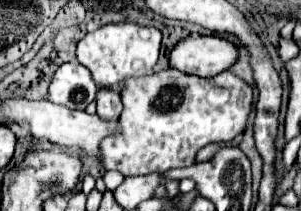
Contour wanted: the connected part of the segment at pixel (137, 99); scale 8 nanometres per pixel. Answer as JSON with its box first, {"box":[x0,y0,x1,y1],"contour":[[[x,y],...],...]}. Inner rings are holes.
{"box":[101,68,253,176],"contour":[[[167,68],[145,78],[129,78],[129,82],[121,86],[121,98],[121,130],[101,142],[101,166],[105,170],[119,170],[123,176],[139,176],[193,166],[195,156],[203,146],[233,140],[243,134],[253,106],[253,88],[233,72],[221,72],[211,80],[205,80],[201,76]],[[213,80],[221,86],[225,84],[223,88],[229,88],[231,92],[235,90],[235,96],[231,94],[231,100],[223,106],[213,106],[207,100]]]}

